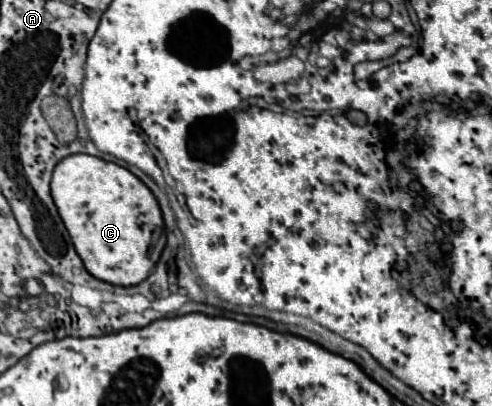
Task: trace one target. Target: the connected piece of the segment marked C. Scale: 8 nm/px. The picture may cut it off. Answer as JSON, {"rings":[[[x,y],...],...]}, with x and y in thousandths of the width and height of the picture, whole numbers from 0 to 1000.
{"rings":[[[146,379],[118,399],[106,433],[106,488],[175,665],[232,704],[285,700],[309,670],[333,542],[305,463],[252,409],[183,379]]]}

